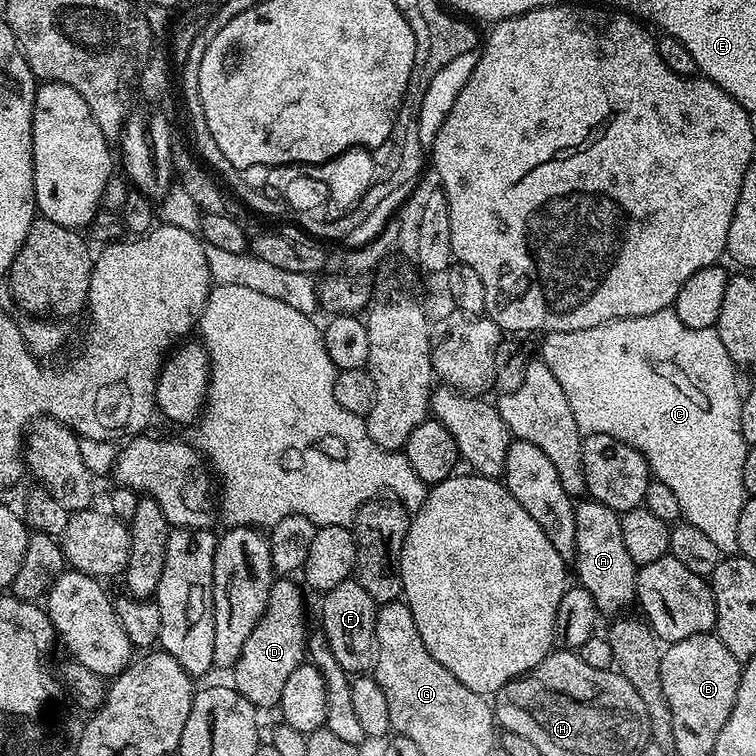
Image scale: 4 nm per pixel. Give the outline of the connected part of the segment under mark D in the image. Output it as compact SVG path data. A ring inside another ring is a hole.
M292 578L273 579L266 610L250 638L246 638L238 662L230 669L231 687L239 690L242 698L250 701L257 710L275 709L279 705L290 674L294 674L306 660L309 633L304 632L304 596L300 593L301 585L294 581Z

